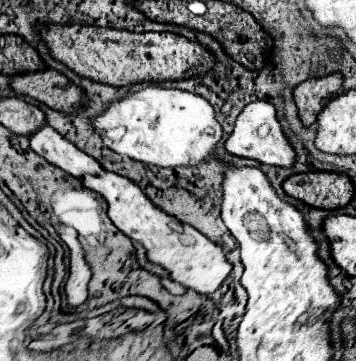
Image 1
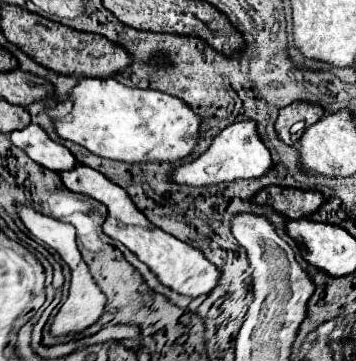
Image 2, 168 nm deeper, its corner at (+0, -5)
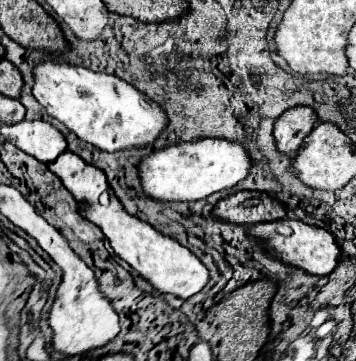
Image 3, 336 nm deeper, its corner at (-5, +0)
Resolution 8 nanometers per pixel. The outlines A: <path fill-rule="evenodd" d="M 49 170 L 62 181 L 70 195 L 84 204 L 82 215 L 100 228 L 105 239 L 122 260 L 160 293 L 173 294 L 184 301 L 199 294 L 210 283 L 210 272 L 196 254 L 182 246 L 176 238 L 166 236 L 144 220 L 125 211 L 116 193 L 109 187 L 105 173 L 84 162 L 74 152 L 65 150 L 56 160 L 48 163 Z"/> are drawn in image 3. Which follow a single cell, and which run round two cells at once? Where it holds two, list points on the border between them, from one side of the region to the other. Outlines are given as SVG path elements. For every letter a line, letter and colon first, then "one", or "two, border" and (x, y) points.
A: one

